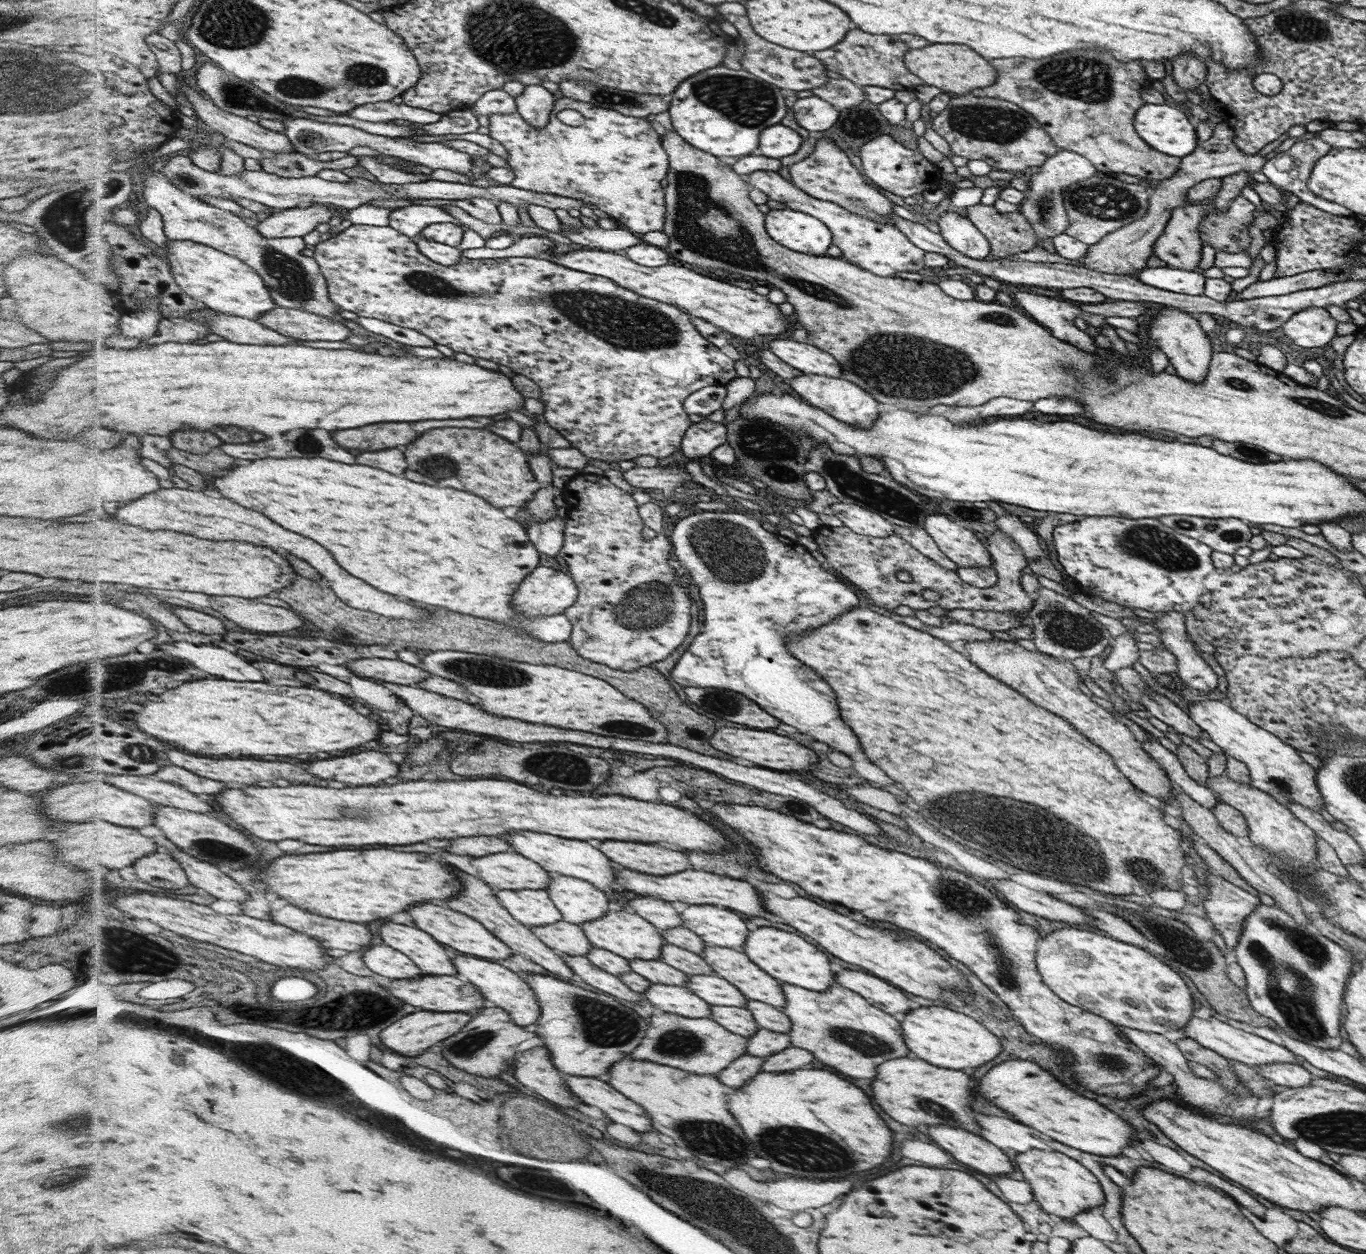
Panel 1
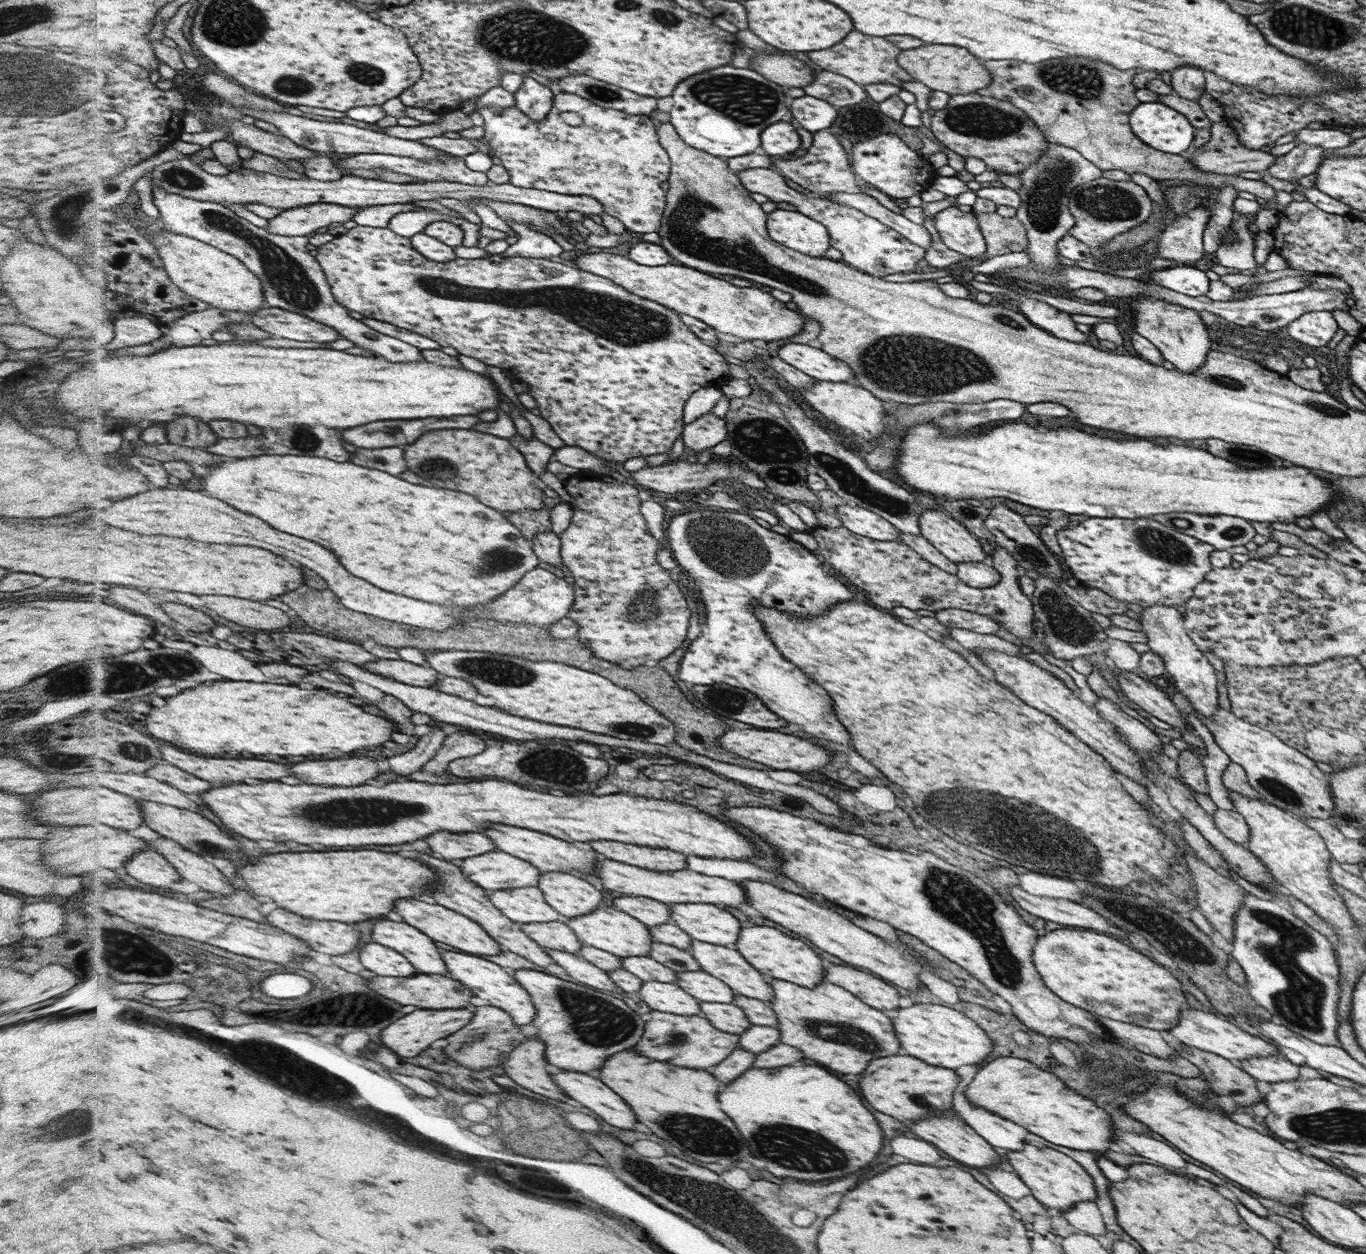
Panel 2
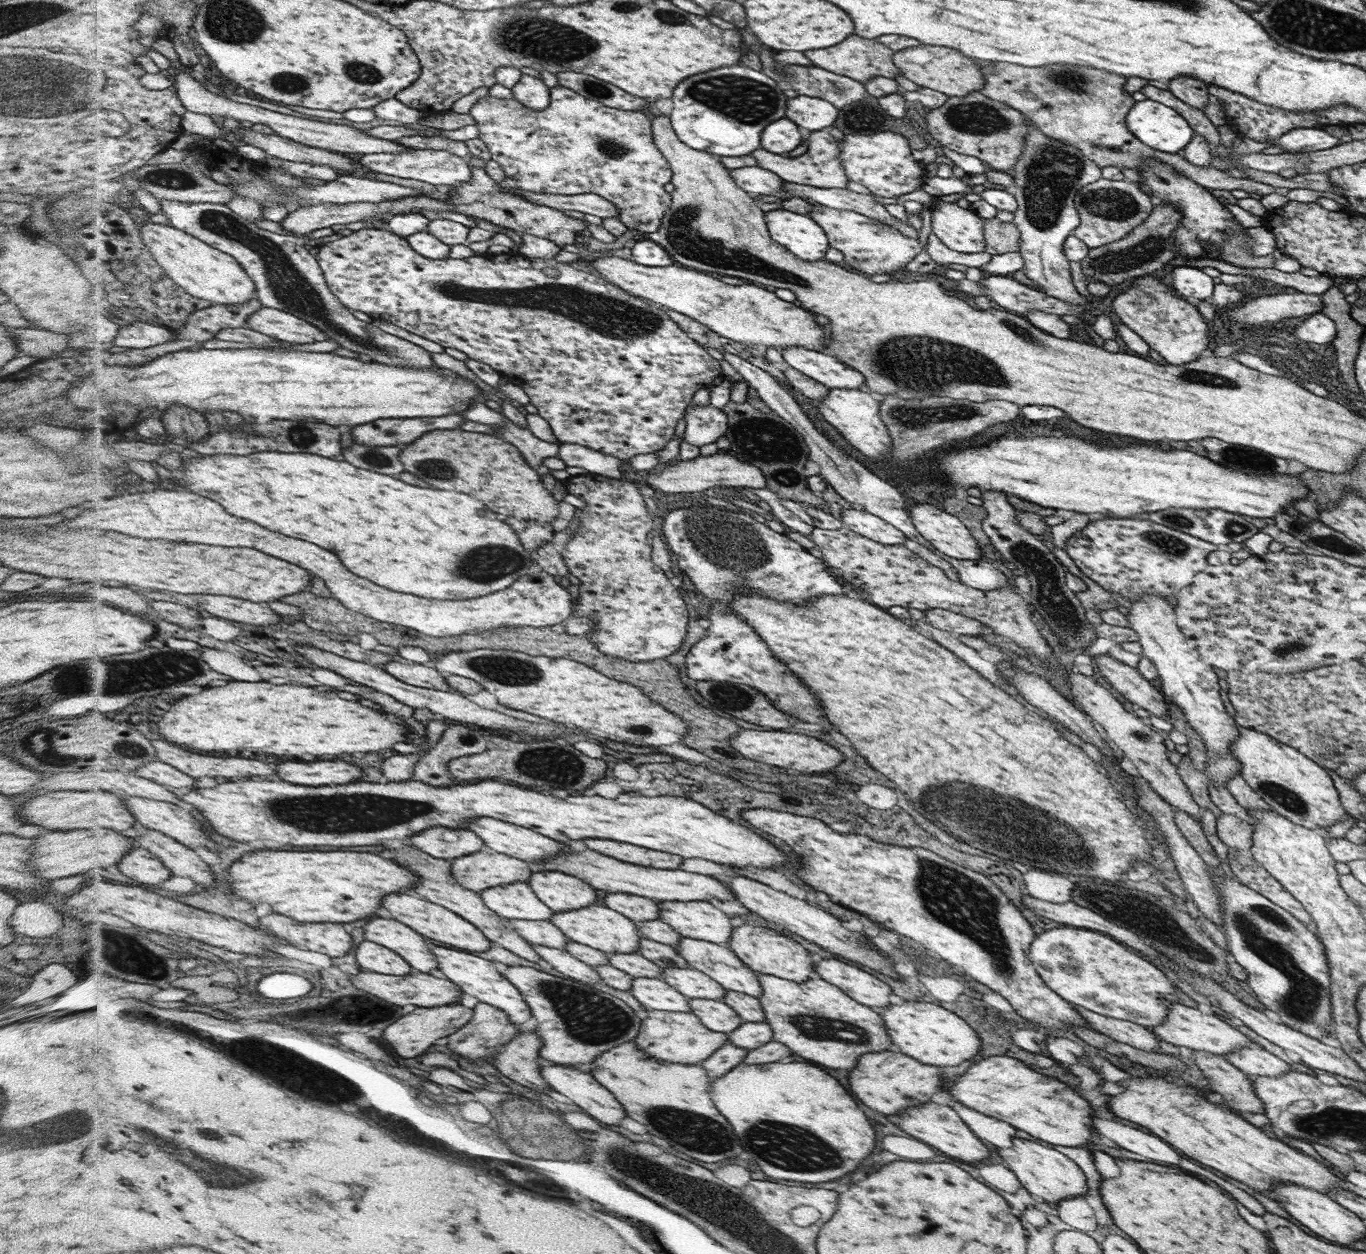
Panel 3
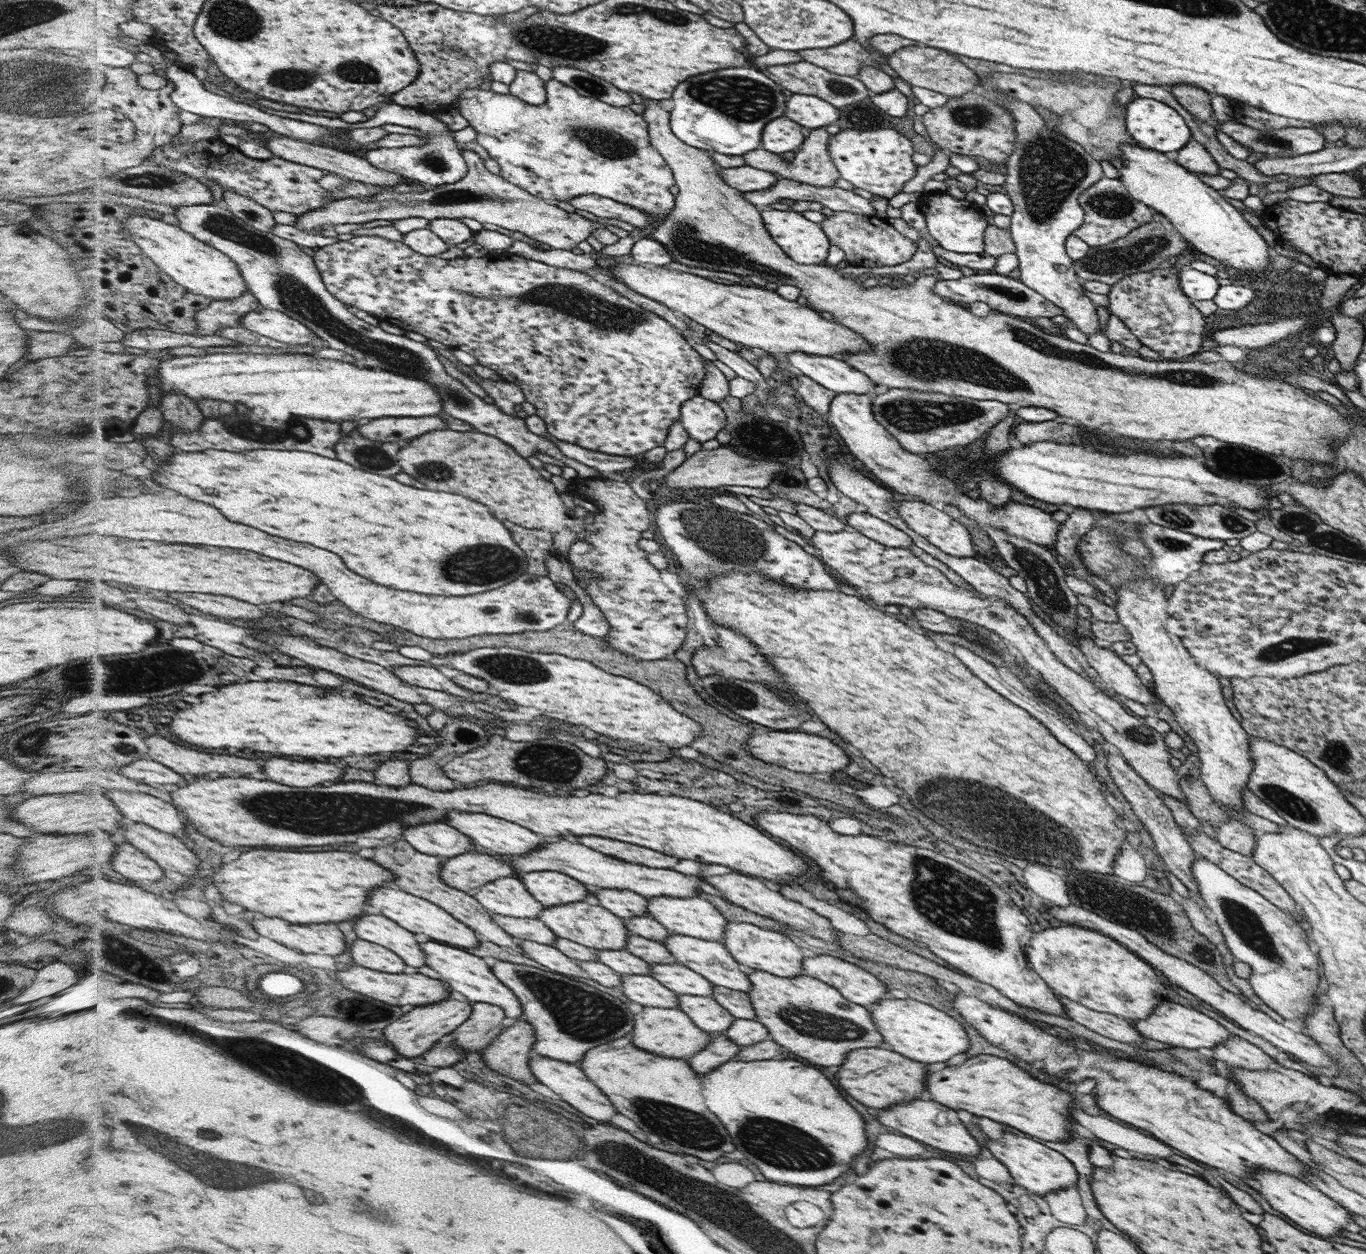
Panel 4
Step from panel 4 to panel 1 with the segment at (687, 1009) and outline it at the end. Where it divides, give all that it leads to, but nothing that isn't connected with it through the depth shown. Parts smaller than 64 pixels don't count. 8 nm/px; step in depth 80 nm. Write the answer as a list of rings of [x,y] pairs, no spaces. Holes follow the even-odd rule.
[[[711,1005],[711,1018],[722,1024],[728,1031],[736,1035],[751,1038],[760,1030],[759,1023],[755,1021],[754,1014],[746,1007]]]

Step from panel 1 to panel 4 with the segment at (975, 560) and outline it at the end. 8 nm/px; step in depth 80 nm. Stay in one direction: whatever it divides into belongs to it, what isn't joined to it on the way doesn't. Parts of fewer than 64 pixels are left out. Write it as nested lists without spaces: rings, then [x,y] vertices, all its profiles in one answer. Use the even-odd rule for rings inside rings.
[[[902,501],[897,508],[902,520],[945,554],[958,558],[976,555],[971,533],[958,519],[924,501]]]

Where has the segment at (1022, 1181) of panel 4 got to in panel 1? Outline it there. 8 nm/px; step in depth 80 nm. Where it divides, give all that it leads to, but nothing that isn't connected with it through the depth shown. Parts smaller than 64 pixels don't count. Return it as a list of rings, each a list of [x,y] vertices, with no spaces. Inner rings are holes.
[[[1030,1149],[1015,1156],[1018,1170],[1022,1172],[1028,1184],[1032,1187],[1035,1200],[1049,1215],[1059,1216],[1061,1219],[1075,1222],[1076,1216],[1094,1209],[1095,1206],[1106,1204],[1105,1191],[1102,1192],[1097,1176],[1086,1170],[1083,1163],[1070,1158],[1067,1154],[1052,1150]]]

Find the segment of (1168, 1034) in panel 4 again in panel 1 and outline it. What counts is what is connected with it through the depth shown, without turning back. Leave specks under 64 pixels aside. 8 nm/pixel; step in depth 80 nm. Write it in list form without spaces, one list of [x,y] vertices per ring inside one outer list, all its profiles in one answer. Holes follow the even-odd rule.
[[[1195,1016],[1192,1017],[1190,1021],[1188,1030],[1184,1030],[1184,1036],[1195,1040],[1204,1048],[1217,1052],[1220,1056],[1227,1058],[1229,1061],[1242,1062],[1254,1067],[1261,1064],[1269,1065],[1272,1063],[1295,1062],[1296,1054],[1290,1052],[1286,1047],[1268,1041],[1260,1036],[1237,1030],[1230,1026],[1230,1024],[1226,1024],[1226,1022],[1222,1022],[1222,1020],[1216,1017],[1203,1019],[1199,1016]]]

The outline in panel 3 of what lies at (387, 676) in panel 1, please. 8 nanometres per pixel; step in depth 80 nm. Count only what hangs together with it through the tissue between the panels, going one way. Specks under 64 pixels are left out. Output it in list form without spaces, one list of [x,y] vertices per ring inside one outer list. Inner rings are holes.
[[[394,660],[380,667],[406,684],[443,692],[452,691],[447,680],[440,675],[440,671],[430,664],[421,665],[408,661]]]

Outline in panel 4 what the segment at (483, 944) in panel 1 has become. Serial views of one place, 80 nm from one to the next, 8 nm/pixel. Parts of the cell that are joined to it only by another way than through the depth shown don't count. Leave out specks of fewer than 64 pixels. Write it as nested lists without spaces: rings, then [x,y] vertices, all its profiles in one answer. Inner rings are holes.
[[[393,886],[376,887],[376,890],[372,890],[369,896],[367,904],[372,906],[374,910],[378,910],[378,914],[392,919],[396,924],[414,934],[420,934],[426,939],[446,943],[460,949],[474,949],[478,948],[480,944],[480,937],[470,926],[460,922],[454,915],[448,914],[448,911],[444,910],[443,907],[428,902],[427,899],[418,898],[416,895],[400,891]]]

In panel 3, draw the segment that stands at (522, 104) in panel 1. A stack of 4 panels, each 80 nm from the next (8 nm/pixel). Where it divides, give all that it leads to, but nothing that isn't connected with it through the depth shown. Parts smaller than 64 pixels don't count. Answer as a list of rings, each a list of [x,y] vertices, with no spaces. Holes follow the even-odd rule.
[[[524,74],[511,88],[513,98],[532,110],[546,109],[551,104],[551,91],[542,80]]]

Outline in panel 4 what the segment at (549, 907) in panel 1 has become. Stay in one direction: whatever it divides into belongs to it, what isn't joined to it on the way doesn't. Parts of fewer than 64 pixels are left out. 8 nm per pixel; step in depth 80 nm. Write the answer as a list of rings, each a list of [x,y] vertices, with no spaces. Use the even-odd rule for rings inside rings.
[[[499,878],[479,886],[472,892],[474,899],[490,913],[513,918],[540,918],[545,907],[528,891],[521,878]]]

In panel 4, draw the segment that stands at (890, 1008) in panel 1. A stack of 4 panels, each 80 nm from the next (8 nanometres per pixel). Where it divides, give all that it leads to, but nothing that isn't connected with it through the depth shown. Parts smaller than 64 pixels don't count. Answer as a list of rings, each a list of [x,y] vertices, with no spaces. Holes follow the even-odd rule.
[[[826,954],[804,958],[803,974],[820,979],[839,990],[844,998],[867,1008],[887,992],[886,983],[870,971]]]

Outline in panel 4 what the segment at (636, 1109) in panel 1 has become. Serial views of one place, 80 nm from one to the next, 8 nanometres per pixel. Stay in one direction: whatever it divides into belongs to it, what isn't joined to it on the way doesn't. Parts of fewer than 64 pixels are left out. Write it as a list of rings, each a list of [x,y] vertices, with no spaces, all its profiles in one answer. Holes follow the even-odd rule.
[[[536,1053],[530,1058],[532,1074],[535,1075],[537,1082],[548,1086],[554,1094],[558,1094],[561,1100],[570,1106],[575,1106],[576,1110],[585,1114],[586,1117],[594,1118],[599,1122],[607,1123],[612,1116],[617,1114],[615,1106],[610,1104],[610,1099],[606,1098],[586,1076],[580,1068],[576,1068],[571,1062],[560,1062],[560,1059],[553,1059],[538,1055]]]

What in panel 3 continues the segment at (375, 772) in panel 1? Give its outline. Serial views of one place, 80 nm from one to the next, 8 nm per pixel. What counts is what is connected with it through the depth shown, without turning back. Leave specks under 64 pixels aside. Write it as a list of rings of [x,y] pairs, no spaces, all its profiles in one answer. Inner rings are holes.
[[[282,762],[278,764],[278,776],[300,786],[330,786],[358,782],[360,768],[346,762]]]

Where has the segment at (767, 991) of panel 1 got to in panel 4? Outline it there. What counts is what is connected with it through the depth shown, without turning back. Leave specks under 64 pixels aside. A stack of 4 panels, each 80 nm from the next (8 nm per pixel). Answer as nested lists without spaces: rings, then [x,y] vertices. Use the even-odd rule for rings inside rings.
[[[671,933],[665,938],[663,945],[672,954],[672,957],[678,961],[678,964],[702,974],[704,978],[707,978],[714,985],[745,993],[752,988],[751,979],[744,973],[742,966],[732,958],[732,954],[727,949],[726,944],[721,941],[707,941],[688,935]]]

